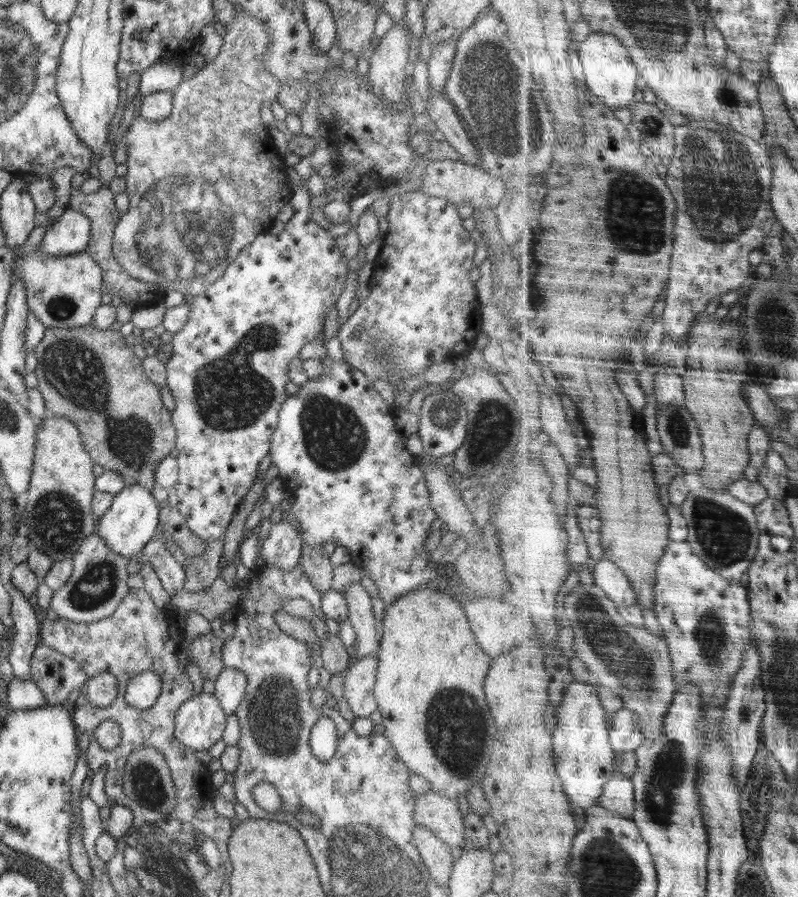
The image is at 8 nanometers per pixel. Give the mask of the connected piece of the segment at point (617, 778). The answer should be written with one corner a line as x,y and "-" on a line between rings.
616,772
606,784
600,804
624,817
633,818
637,811
637,799
633,777

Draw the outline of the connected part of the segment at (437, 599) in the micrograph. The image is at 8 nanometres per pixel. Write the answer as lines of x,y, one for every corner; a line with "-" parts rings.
414,588
386,605
383,634
377,652
378,666
374,696
382,715
385,736
409,772
428,780
430,788
457,800
473,784
481,784
490,762
496,724
484,698
484,678
492,657
475,640
463,604
452,599
451,591

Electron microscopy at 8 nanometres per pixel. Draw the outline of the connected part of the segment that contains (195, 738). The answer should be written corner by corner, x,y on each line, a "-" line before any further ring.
193,694
178,708
174,735
190,750
208,750
222,739
227,716
214,694

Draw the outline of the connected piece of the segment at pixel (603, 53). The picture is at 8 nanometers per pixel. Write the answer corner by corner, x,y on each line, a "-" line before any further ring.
592,34
580,48
582,52
582,62
584,62
584,72
588,86
592,88
592,93
597,95
603,102
612,109
631,107
635,104
636,94
638,94
638,79
641,72
634,62
629,48
616,36
612,34

